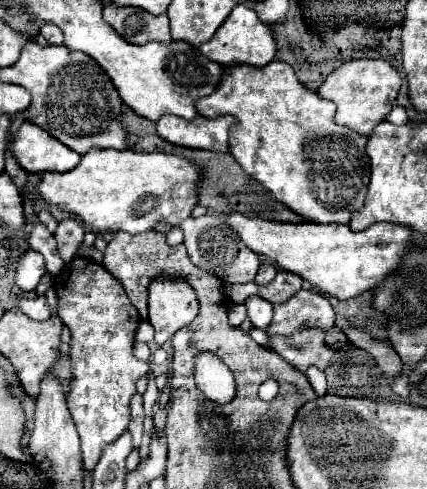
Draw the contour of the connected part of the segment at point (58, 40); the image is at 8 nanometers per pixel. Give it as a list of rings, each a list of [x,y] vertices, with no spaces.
[[[43,25],[41,35],[47,39],[49,45],[61,45],[63,43],[63,31],[57,25]]]

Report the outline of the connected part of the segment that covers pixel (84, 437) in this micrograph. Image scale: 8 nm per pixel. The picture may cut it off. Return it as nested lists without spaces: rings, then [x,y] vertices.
[[[81,259],[69,261],[63,271],[65,273],[61,277],[55,277],[53,287],[59,299],[57,315],[71,329],[73,337],[73,377],[69,385],[71,389],[67,395],[67,407],[81,437],[83,467],[91,473],[101,457],[101,449],[127,431],[129,401],[135,395],[135,383],[141,377],[149,377],[151,367],[149,363],[133,357],[139,313],[131,305],[119,281],[115,281],[115,277],[103,265],[83,263]]]

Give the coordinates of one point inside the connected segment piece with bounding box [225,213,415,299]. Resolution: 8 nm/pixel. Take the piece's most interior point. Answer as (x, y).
(338, 261)

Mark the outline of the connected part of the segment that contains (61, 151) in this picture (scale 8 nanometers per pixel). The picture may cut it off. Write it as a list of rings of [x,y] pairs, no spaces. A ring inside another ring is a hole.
[[[25,123],[15,131],[9,149],[19,167],[27,173],[71,171],[81,161],[79,153],[67,149],[33,123]]]

